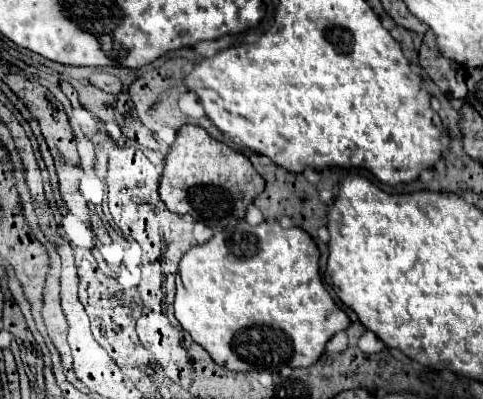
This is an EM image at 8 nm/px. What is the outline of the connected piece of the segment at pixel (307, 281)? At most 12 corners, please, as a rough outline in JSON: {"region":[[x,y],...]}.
{"region":[[240,221],[174,315],[230,371],[310,367],[350,325],[318,247]]}

